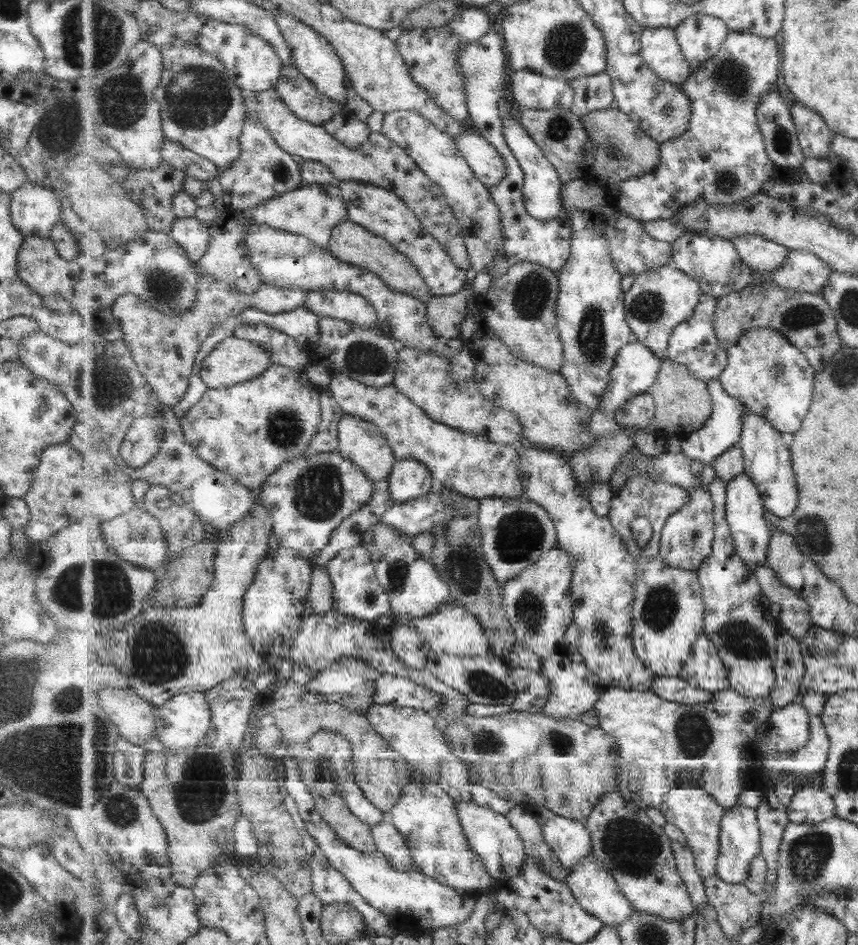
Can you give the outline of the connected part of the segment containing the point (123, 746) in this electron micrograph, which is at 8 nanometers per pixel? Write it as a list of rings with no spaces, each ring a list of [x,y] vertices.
[[[125,738],[117,742],[115,775],[117,781],[131,787],[139,787],[146,778],[147,753],[145,747],[135,745]]]

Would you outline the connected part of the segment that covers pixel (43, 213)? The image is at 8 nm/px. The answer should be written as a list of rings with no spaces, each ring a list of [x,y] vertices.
[[[25,181],[10,195],[9,221],[11,226],[22,236],[48,237],[51,228],[59,222],[60,202],[58,196],[52,191],[52,186],[41,186]]]

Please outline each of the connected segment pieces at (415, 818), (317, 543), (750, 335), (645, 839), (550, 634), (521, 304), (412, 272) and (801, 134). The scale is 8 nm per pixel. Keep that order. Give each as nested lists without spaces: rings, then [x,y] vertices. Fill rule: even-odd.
[[[417,774],[411,776],[413,782],[404,788],[401,800],[389,812],[392,823],[409,843],[416,870],[456,889],[481,893],[490,888],[496,880],[485,868],[480,854],[469,845],[457,812],[457,802],[442,785],[431,785],[425,783],[425,779],[415,780],[416,777]]]
[[[333,451],[281,465],[256,492],[273,515],[279,546],[298,550],[312,562],[340,524],[371,501],[374,491],[373,481],[356,462]]]
[[[771,326],[752,328],[727,348],[729,366],[721,373],[724,389],[753,412],[764,416],[777,430],[791,434],[801,430],[813,400],[816,371],[803,351]],[[783,367],[783,371],[779,371]]]
[[[617,791],[598,804],[585,823],[592,835],[593,853],[616,878],[634,910],[671,921],[693,916],[694,904],[679,874],[671,840],[664,827],[657,826],[644,808]]]
[[[556,546],[519,576],[503,584],[504,609],[512,622],[512,632],[519,644],[527,646],[540,657],[557,652],[557,644],[563,643],[569,625],[574,622],[573,564],[572,554]]]
[[[523,262],[507,271],[507,274],[492,279],[488,294],[483,296],[488,300],[484,313],[486,323],[509,346],[513,355],[524,362],[532,363],[547,371],[560,372],[564,366],[564,342],[560,337],[556,306],[560,297],[560,279],[557,271],[531,262]]]
[[[351,220],[340,223],[333,230],[327,250],[345,263],[349,262],[357,267],[369,269],[371,272],[374,272],[377,276],[383,278],[385,284],[393,291],[412,295],[425,304],[429,303],[435,297],[429,284],[425,281],[425,277],[415,267],[415,263],[411,259],[397,251],[391,245],[391,242],[385,238],[376,236],[372,231],[361,226],[361,224],[357,224]]]
[[[803,104],[790,108],[801,150],[806,157],[828,158],[835,132],[825,124],[814,110],[807,110]]]

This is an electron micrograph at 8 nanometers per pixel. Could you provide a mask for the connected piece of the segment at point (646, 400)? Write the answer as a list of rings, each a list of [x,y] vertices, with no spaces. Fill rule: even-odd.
[[[649,392],[639,393],[630,398],[614,416],[623,427],[637,429],[648,427],[655,417],[656,399]]]

